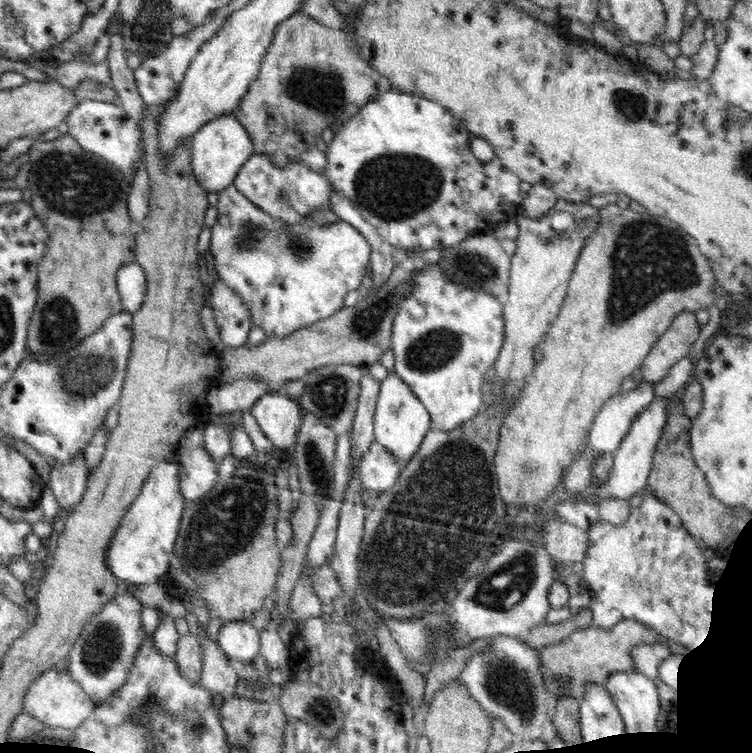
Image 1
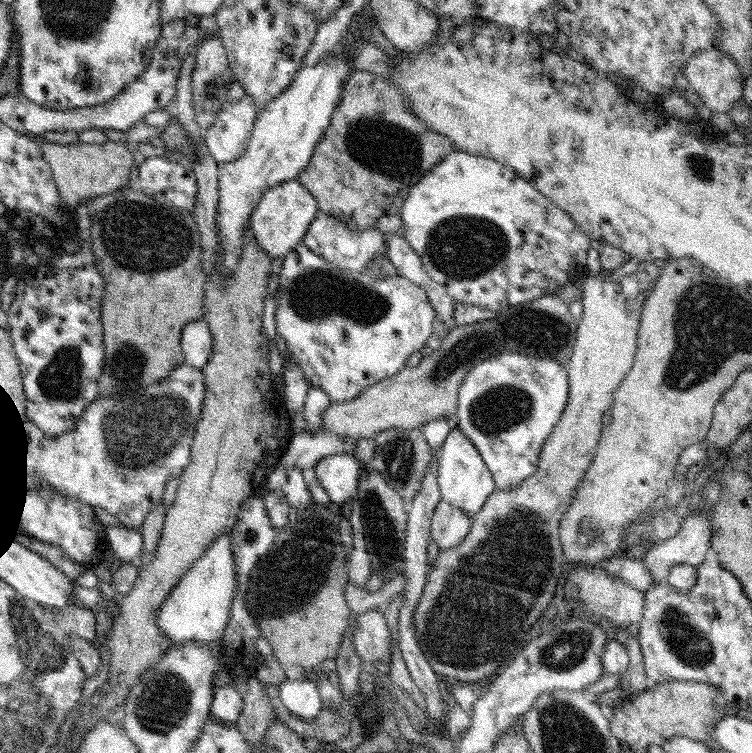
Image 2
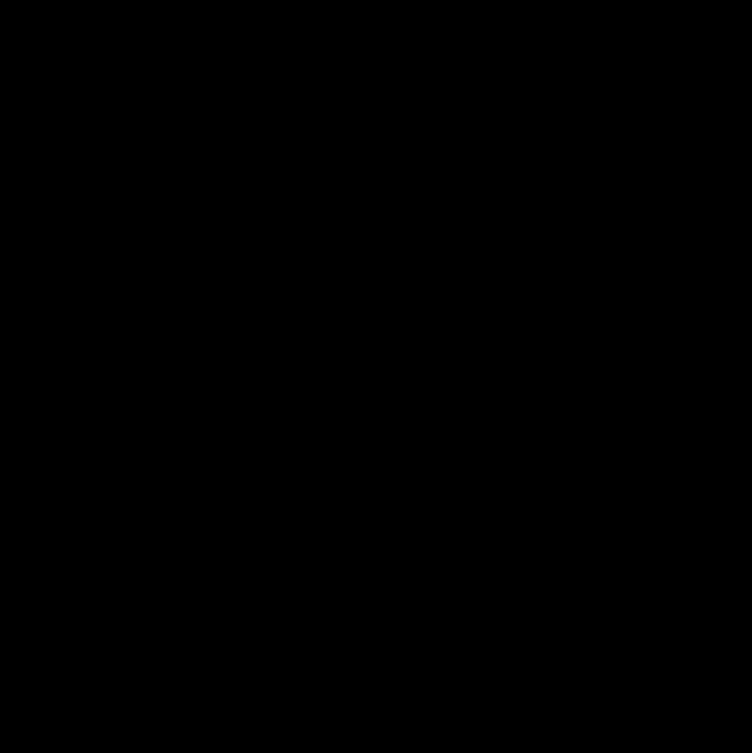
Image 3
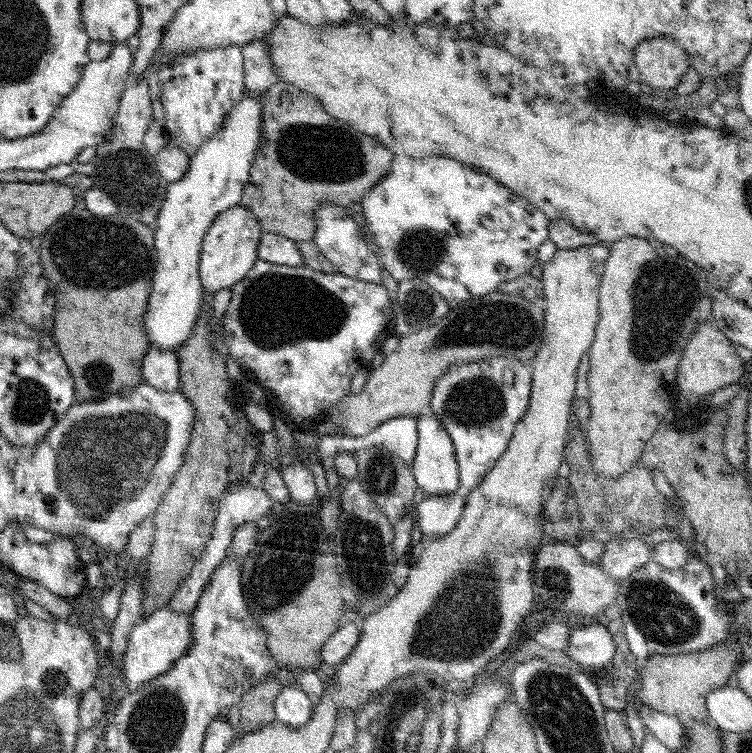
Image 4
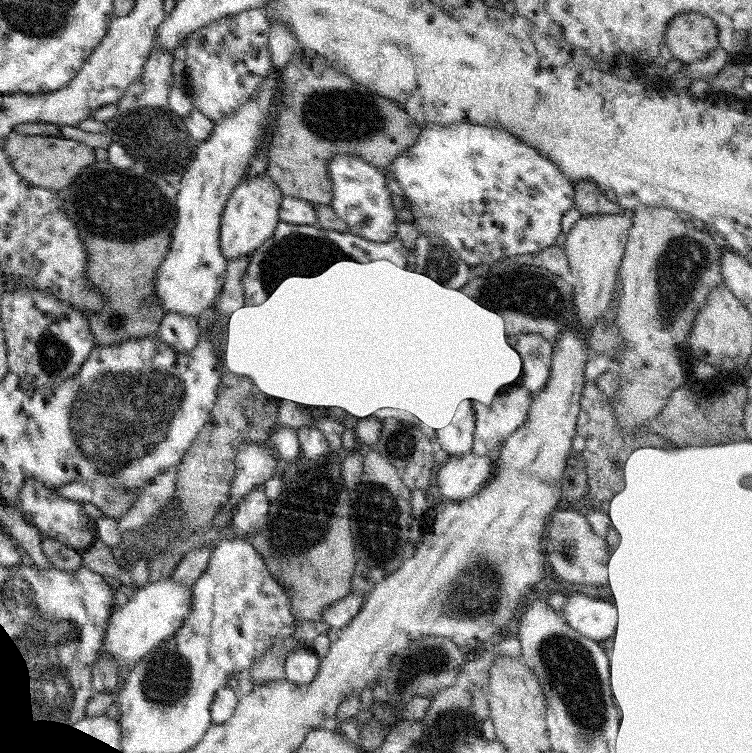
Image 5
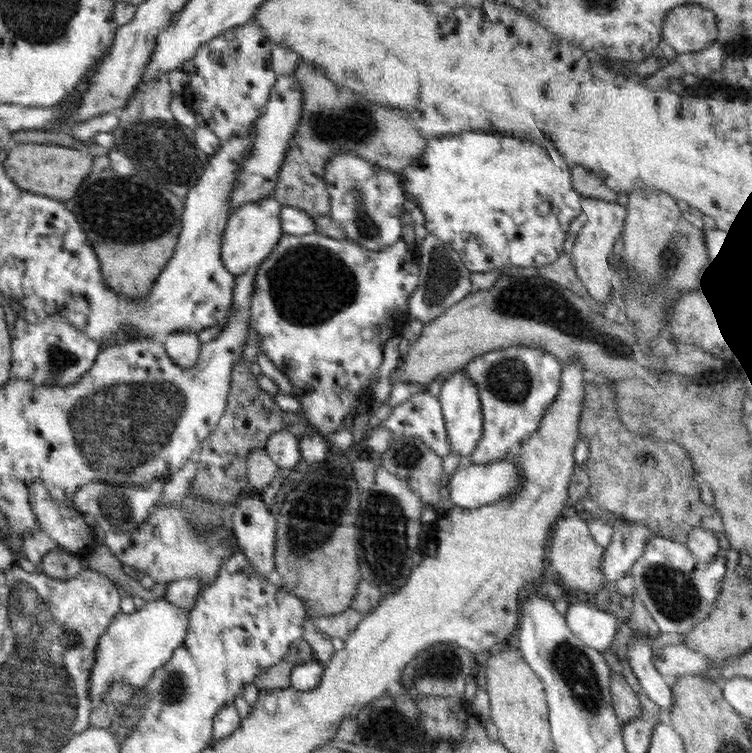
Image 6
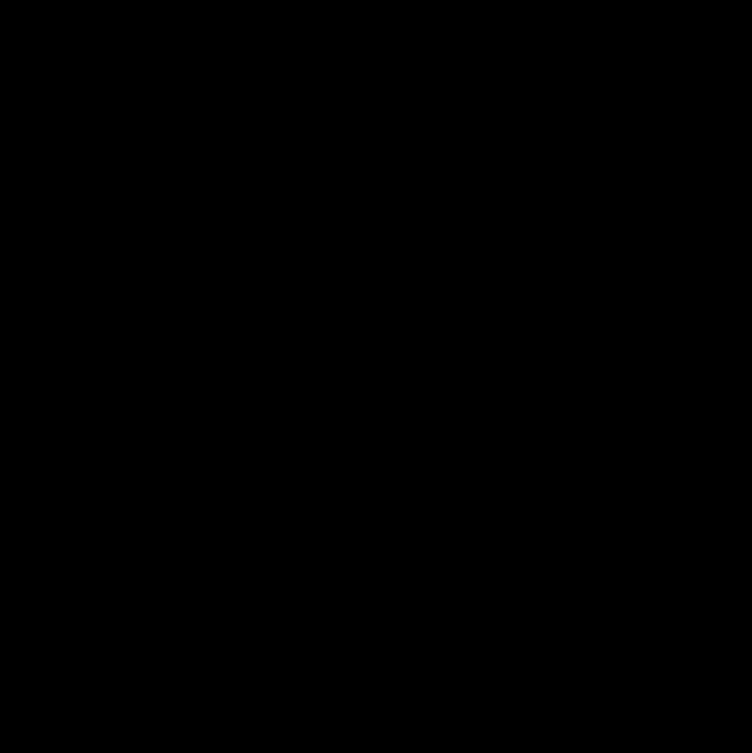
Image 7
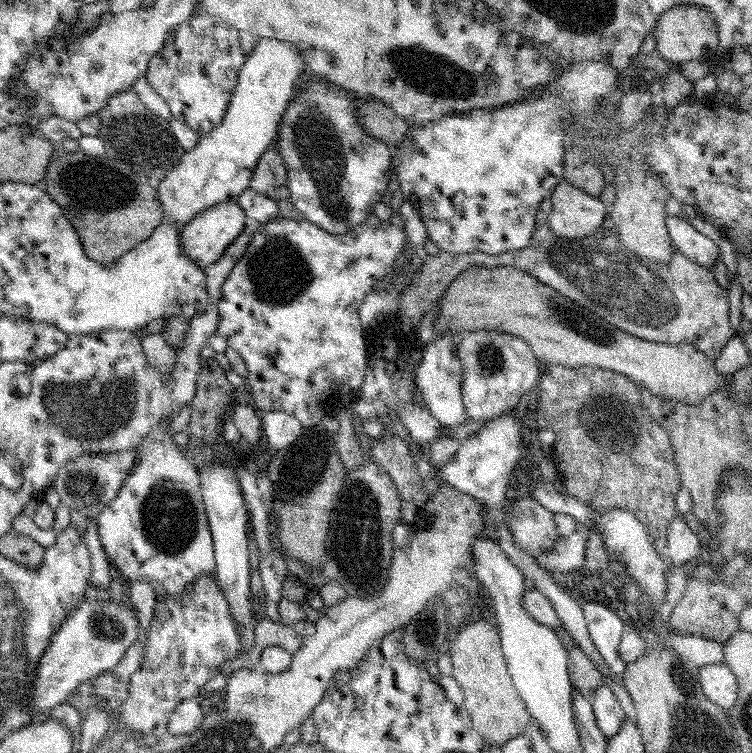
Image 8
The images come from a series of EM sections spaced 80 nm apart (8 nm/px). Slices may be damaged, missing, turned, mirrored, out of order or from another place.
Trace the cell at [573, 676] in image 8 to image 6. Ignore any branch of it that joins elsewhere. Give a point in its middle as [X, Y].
[625, 702]

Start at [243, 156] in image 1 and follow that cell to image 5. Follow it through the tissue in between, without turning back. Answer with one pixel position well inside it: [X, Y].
[252, 215]

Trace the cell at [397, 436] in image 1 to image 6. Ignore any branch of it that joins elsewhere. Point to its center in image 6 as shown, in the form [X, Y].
[460, 401]

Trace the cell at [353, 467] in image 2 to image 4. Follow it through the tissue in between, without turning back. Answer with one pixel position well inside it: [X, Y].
[299, 480]

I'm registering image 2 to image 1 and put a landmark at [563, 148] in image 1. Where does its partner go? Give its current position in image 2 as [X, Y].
[630, 210]

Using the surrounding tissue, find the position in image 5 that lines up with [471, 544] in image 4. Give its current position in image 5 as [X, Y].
[485, 511]

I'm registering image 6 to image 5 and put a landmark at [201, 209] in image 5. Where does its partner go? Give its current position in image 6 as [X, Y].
[206, 218]

